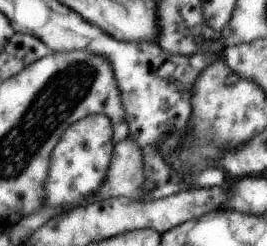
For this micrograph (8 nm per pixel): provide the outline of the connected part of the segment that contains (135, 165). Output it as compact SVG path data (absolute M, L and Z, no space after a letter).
M130 137L113 146L104 180L93 195L82 204L114 197L140 199L143 192L143 172L140 152L136 146L137 144Z

